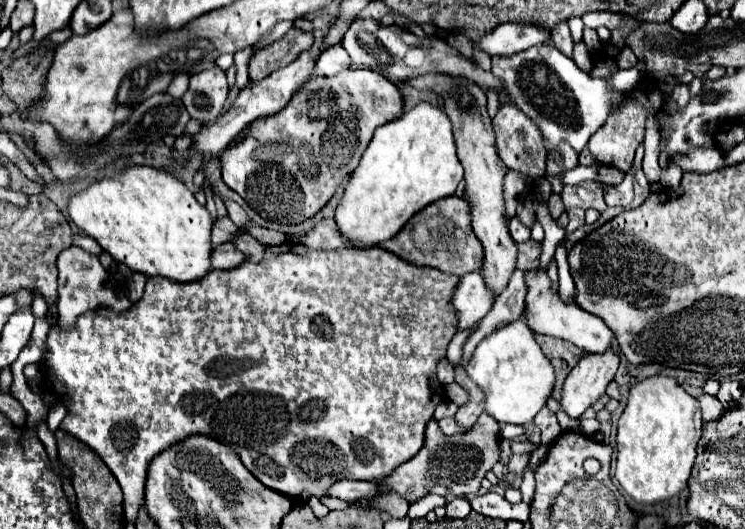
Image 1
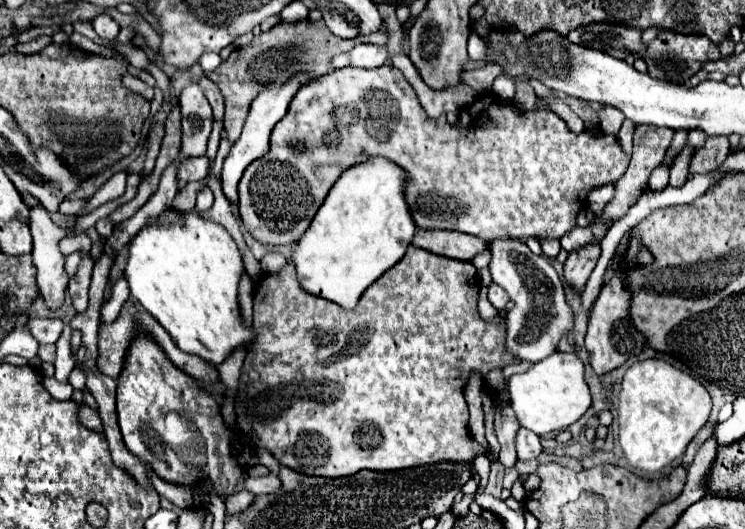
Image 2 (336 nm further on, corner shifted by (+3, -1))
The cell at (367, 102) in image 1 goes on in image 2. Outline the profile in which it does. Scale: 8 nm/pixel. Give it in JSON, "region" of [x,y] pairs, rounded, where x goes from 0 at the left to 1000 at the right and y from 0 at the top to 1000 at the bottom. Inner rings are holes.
{"region":[[[467,125],[416,151],[392,185],[387,216],[365,246],[360,291],[338,306],[322,340],[319,389],[325,423],[357,465],[397,457],[416,427],[456,329],[489,306],[491,295],[513,295],[532,306],[548,329],[545,382],[553,397],[558,431],[612,435],[650,450],[652,457],[709,446],[722,454],[752,454],[773,427],[773,408],[789,363],[811,348],[824,348],[843,318],[843,295],[827,257],[808,250],[770,253],[741,208],[701,216],[693,200],[652,178],[647,189],[642,185],[631,204],[620,208],[615,234],[604,238],[601,231],[572,219],[553,163],[529,125],[510,125],[502,132]],[[521,185],[526,185],[532,200],[523,200]]]}

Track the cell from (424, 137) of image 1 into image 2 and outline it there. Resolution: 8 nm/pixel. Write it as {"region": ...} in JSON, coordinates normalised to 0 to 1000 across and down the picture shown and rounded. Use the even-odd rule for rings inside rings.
{"region":[[[494,299],[491,306],[467,318],[446,352],[435,386],[430,389],[413,435],[400,454],[397,473],[392,476],[389,495],[397,503],[403,544],[413,548],[413,556],[451,571],[464,586],[475,582],[486,552],[545,480],[545,469],[556,450],[558,427],[542,378],[542,352],[545,325],[518,299]]]}

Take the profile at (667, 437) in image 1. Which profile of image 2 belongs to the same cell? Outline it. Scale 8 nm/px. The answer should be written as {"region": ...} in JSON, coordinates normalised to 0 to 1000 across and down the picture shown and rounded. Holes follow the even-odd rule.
{"region":[[[886,677],[848,688],[838,707],[830,764],[832,839],[846,881],[862,892],[886,892],[902,877],[950,798],[953,775],[956,756],[950,737],[926,707]]]}

